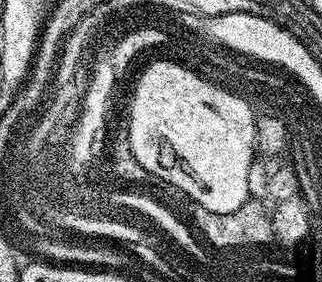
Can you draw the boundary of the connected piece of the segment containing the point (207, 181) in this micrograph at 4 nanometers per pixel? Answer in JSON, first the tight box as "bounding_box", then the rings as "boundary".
{"bounding_box":[126,62,248,214],"boundary":[[[155,62],[139,71],[136,91],[132,94],[132,107],[128,110],[126,125],[130,132],[130,157],[146,172],[154,172],[156,178],[174,184],[185,199],[197,202],[200,210],[226,214],[232,211],[232,198],[240,196],[240,186],[246,185],[246,175],[240,174],[240,164],[246,162],[248,124],[246,110],[237,98],[226,97],[221,90],[212,90],[200,82],[198,76],[184,74],[183,68],[162,66]]]}

